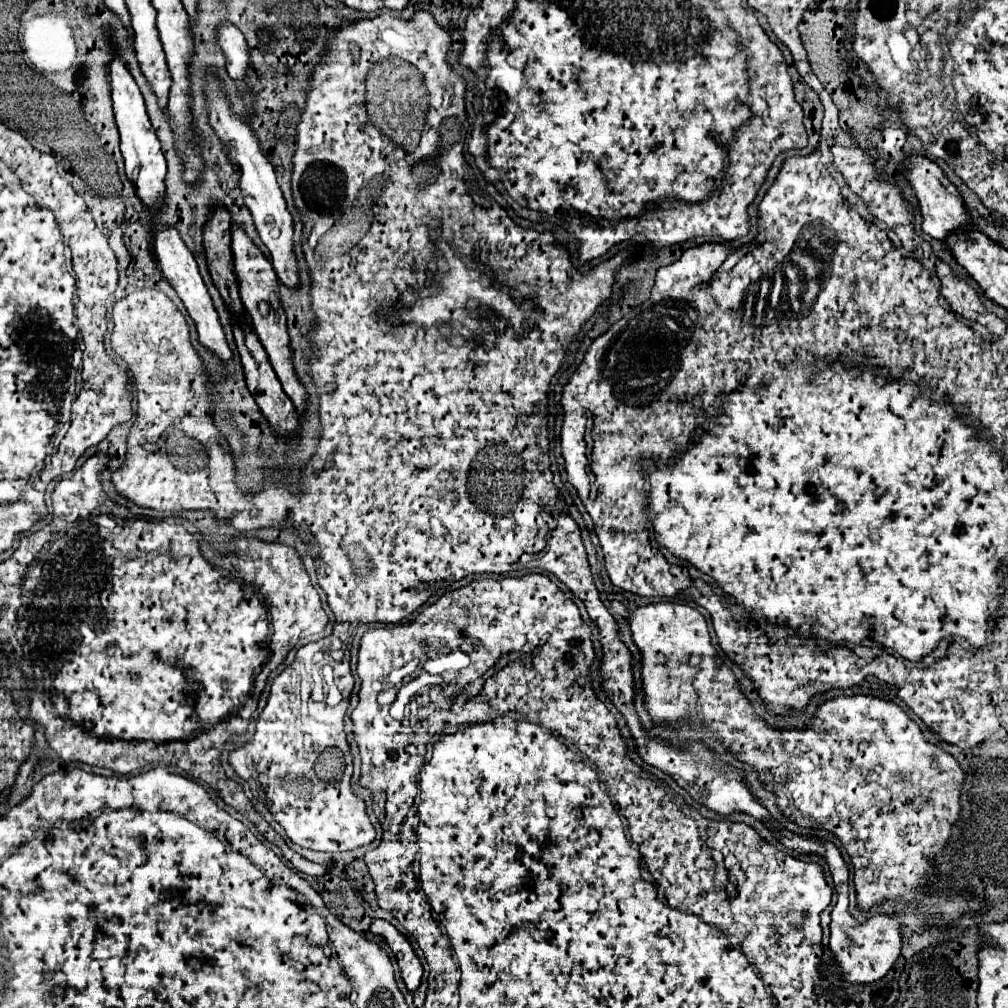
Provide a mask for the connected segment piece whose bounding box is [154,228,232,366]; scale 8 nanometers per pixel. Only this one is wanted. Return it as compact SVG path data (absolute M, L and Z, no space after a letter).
M166 228L162 232L156 232L156 258L158 258L158 266L164 274L164 278L172 284L172 288L178 292L178 296L182 298L184 306L188 308L194 324L196 324L196 330L198 330L198 340L204 348L208 348L210 352L214 352L220 362L224 366L228 366L228 362L232 360L232 350L226 342L226 336L224 336L224 330L222 330L222 324L218 320L218 312L212 304L212 298L206 290L206 284L198 272L198 266L196 266L196 260L192 256L192 252L186 248L186 244L182 242L180 234L176 228Z

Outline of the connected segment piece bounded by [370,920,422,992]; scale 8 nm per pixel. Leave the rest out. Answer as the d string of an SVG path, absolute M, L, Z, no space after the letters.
M374 920L370 926L370 932L384 938L384 942L392 948L396 962L400 966L402 972L402 980L406 984L406 988L410 992L414 992L420 986L420 978L422 978L422 964L416 956L416 952L412 950L410 942L386 920Z

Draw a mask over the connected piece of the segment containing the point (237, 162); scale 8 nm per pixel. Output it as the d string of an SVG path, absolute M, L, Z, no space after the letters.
M208 76L206 94L208 94L208 102L210 102L208 108L210 108L210 124L212 124L212 128L216 130L216 134L220 136L220 140L224 144L228 144L228 142L234 144L234 152L228 152L228 154L230 154L230 158L232 158L232 162L236 166L236 172L240 176L240 190L244 194L246 206L252 212L256 230L258 230L262 242L266 244L266 248L270 250L274 272L278 274L278 278L280 278L280 282L284 286L298 288L300 286L300 278L298 278L298 262L296 262L296 256L294 256L294 240L292 240L294 220L292 220L292 214L286 208L284 198L282 198L282 190L280 190L280 186L276 182L274 168L264 158L264 154L260 152L258 140L256 140L254 130L250 128L250 124L244 118L238 118L232 112L230 104L226 102L226 96L222 92L222 84L214 76Z

